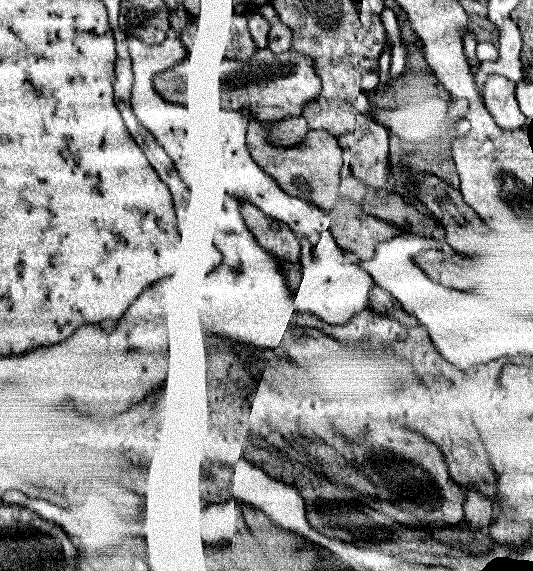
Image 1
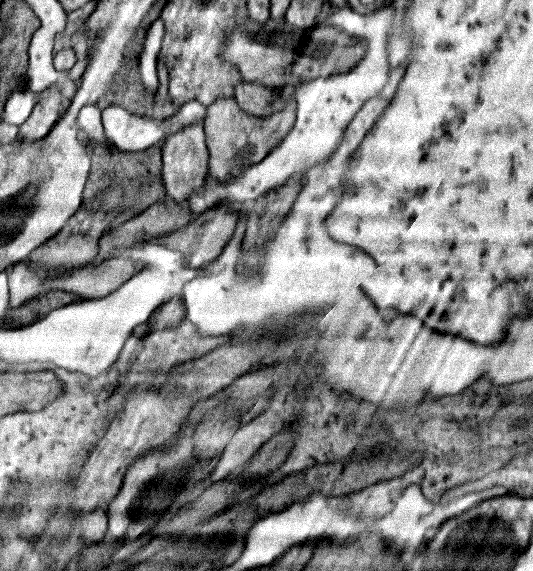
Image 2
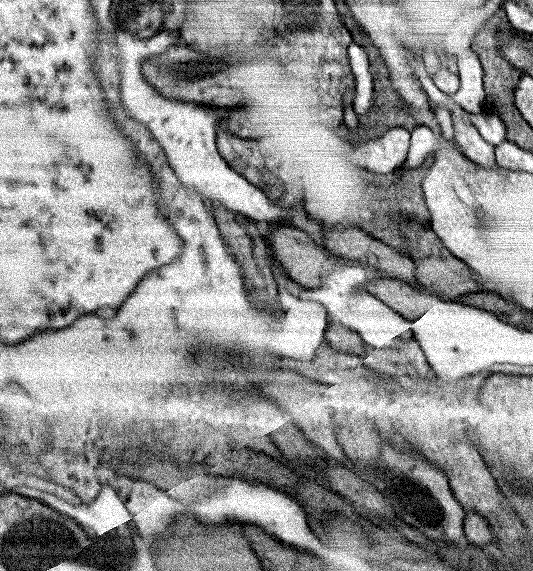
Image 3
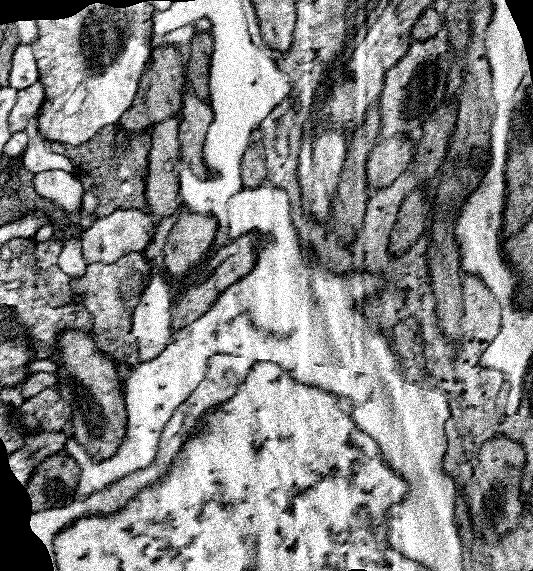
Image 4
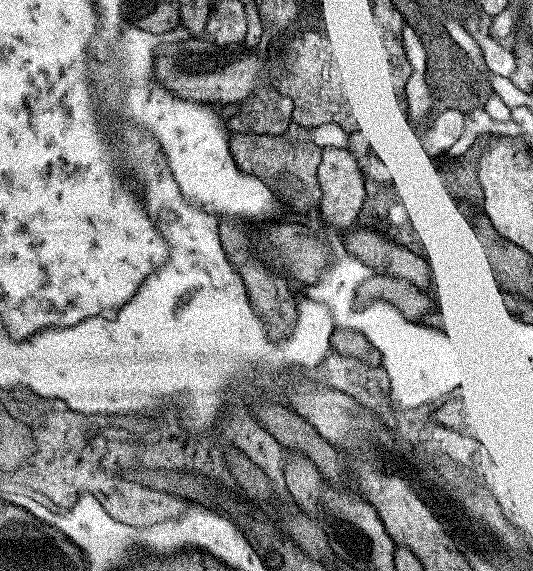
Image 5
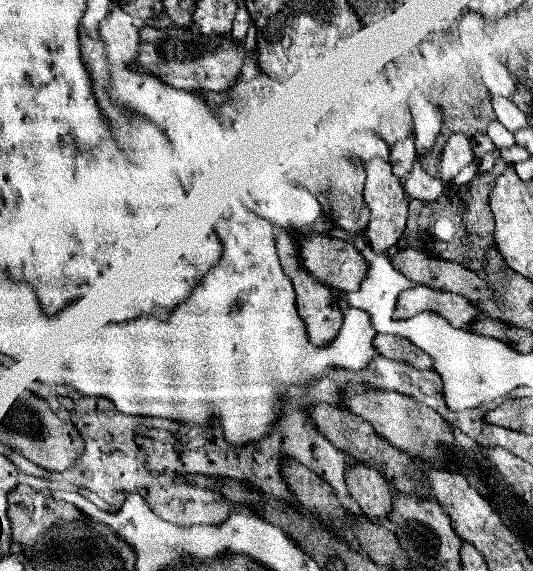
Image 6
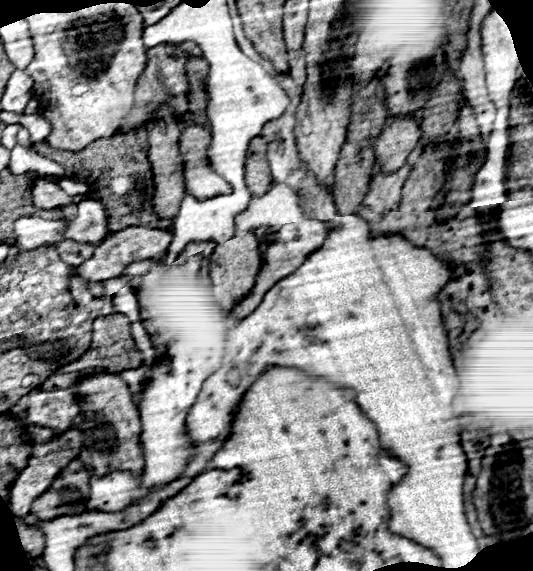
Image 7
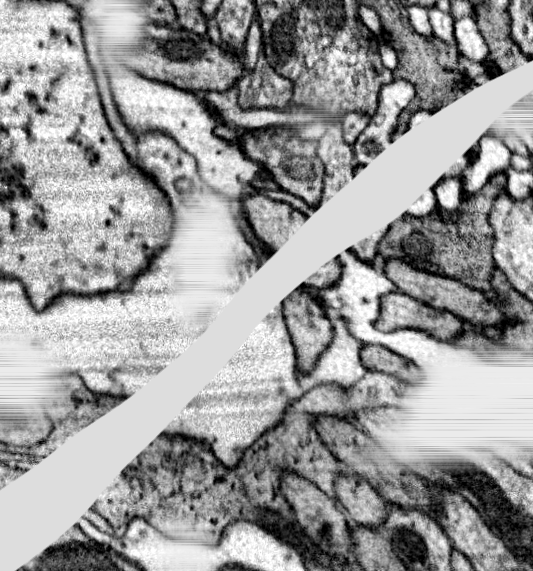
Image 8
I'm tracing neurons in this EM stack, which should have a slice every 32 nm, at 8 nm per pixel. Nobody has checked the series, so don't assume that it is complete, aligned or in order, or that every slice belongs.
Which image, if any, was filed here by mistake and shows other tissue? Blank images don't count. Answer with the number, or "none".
none

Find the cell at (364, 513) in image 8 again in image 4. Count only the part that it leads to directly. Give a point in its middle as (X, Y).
(389, 156)

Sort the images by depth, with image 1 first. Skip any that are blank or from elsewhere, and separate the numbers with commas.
1, 2, 3, 4, 5, 6, 7, 8

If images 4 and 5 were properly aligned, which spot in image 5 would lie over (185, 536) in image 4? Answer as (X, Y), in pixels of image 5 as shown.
(39, 118)

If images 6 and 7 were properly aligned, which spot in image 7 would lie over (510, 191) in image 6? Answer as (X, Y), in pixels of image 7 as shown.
(61, 137)

